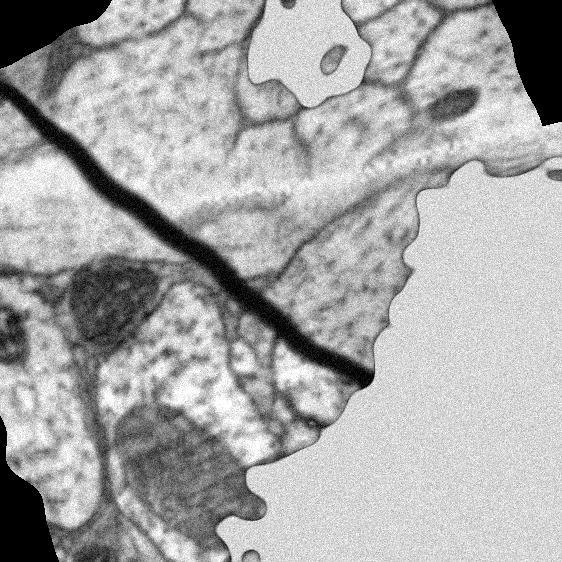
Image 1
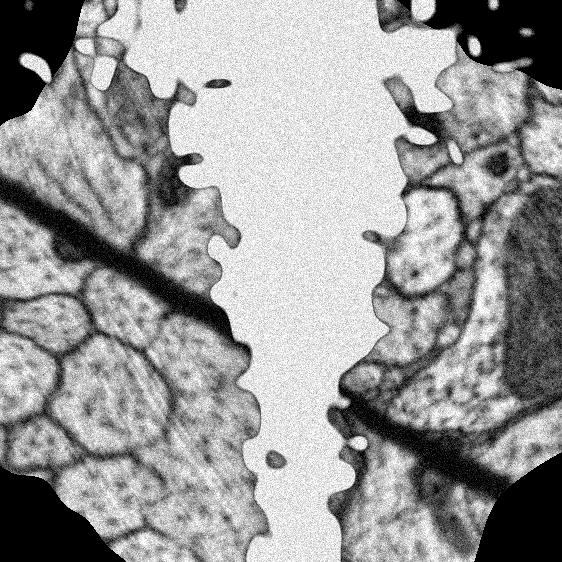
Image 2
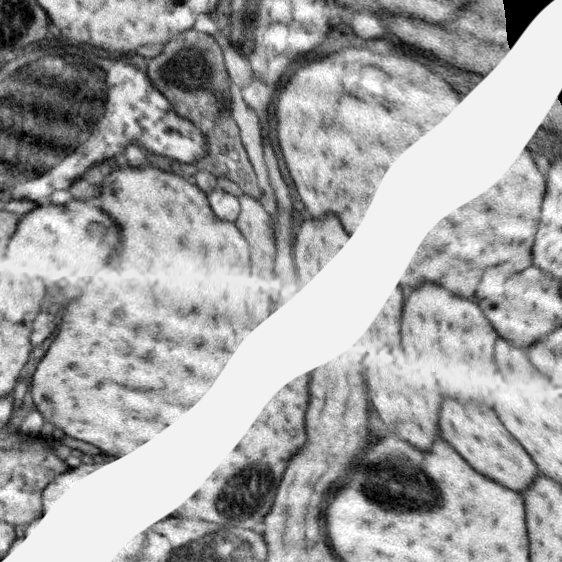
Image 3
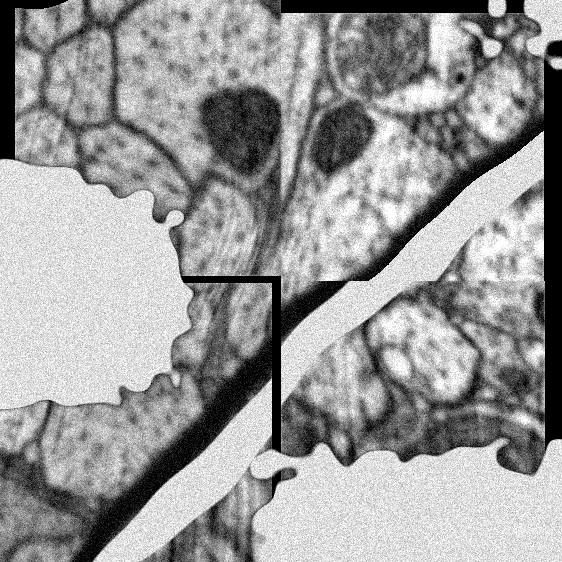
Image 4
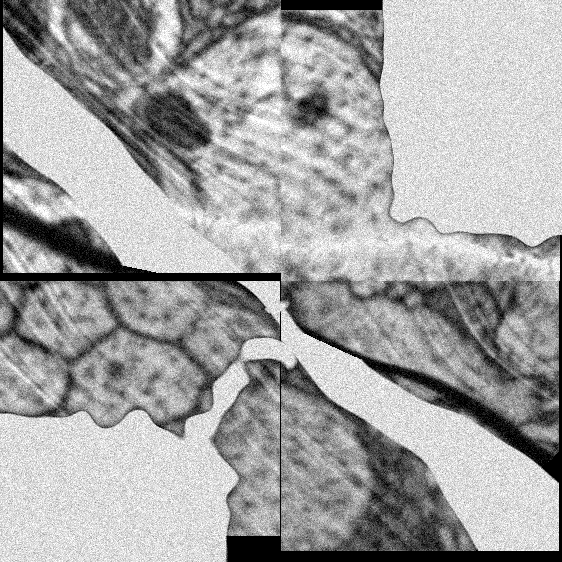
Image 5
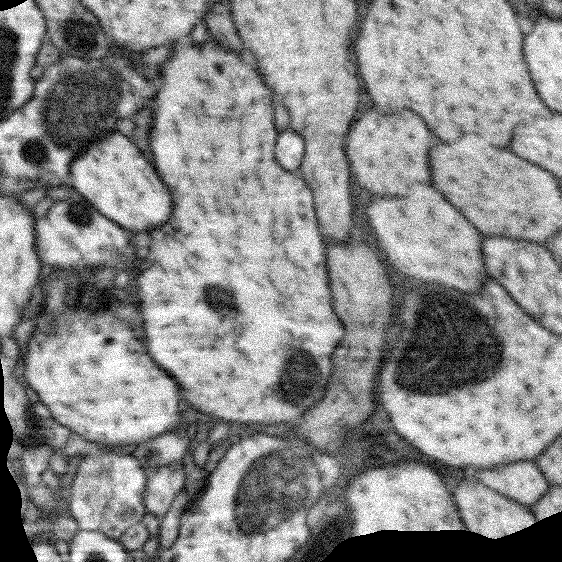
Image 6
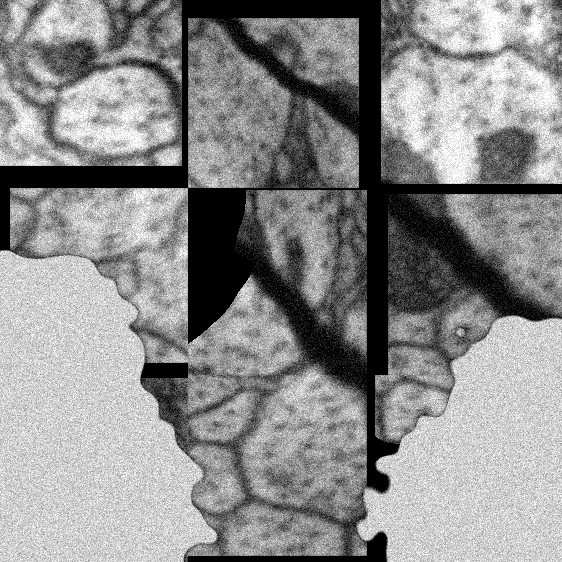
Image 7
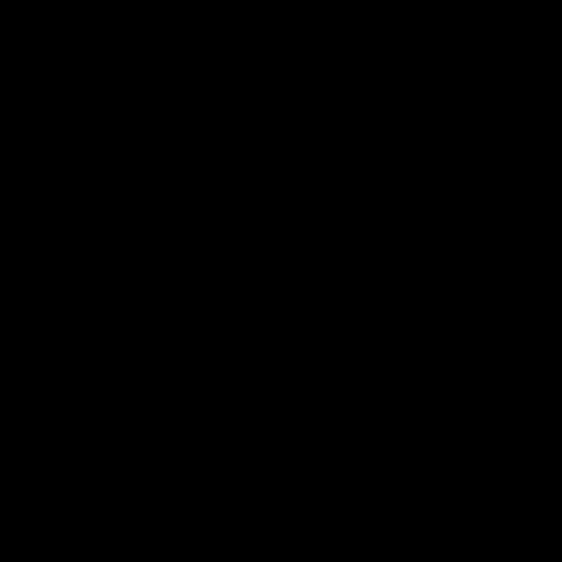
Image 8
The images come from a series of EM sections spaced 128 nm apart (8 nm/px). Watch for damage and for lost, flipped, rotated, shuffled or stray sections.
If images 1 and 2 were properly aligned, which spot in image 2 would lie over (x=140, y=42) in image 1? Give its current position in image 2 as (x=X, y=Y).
(x=174, y=541)

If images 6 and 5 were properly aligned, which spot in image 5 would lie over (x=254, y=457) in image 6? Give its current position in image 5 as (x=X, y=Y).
(x=148, y=39)

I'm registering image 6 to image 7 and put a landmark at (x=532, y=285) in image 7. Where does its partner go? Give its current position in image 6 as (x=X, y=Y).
(x=277, y=214)

